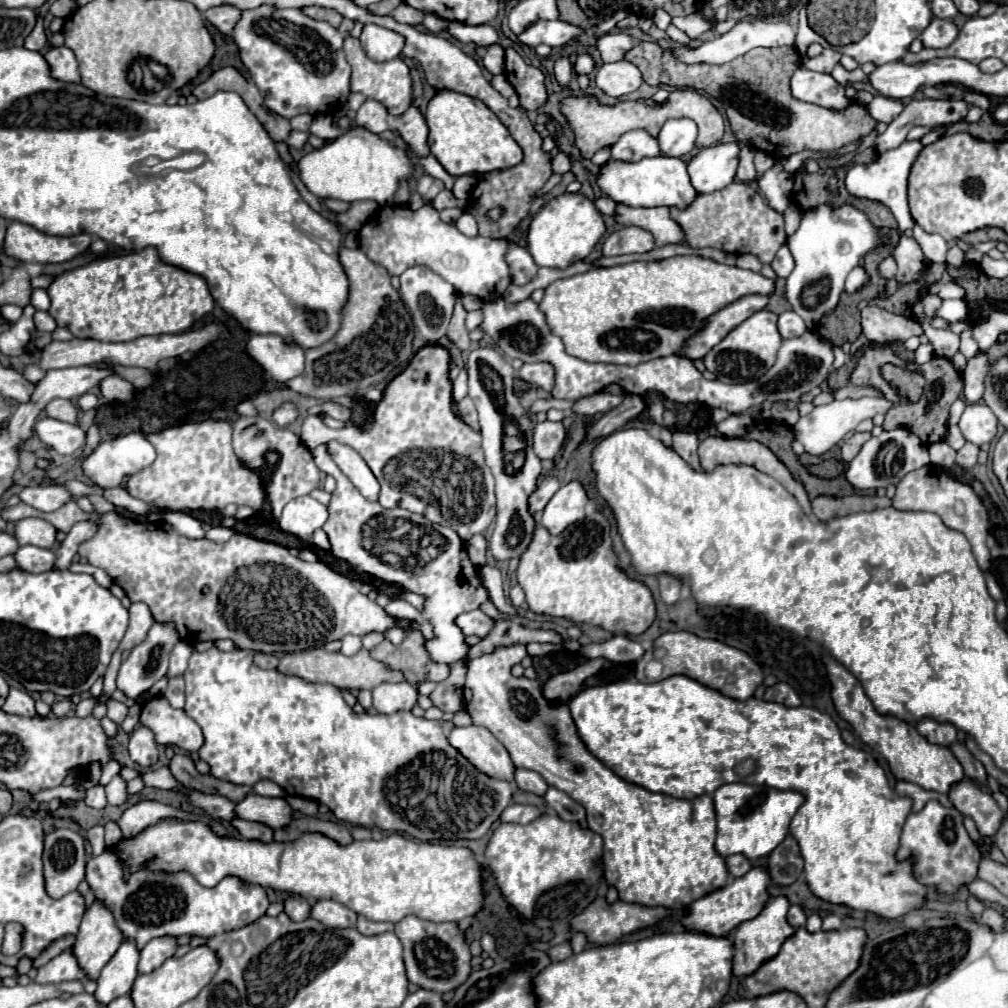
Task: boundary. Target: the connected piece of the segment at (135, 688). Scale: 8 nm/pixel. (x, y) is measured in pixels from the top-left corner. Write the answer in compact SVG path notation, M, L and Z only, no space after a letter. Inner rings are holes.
M168 621L168 623L154 623L146 635L146 639L136 645L128 659L122 661L122 667L120 667L120 673L118 673L118 689L124 691L126 697L130 699L136 699L140 693L146 693L158 679L162 679L168 671L168 661L170 661L170 653L174 649L174 645L180 643L180 635L178 635L178 629L176 629L176 623Z

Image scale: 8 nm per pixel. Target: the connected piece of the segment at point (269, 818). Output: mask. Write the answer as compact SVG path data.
M252 795L236 805L236 817L246 821L258 821L272 829L288 829L292 823L292 807L282 797Z

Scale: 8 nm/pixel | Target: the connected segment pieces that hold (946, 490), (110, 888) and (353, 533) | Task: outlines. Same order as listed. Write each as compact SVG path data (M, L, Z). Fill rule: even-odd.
M924 465L920 469L908 473L906 477L902 477L902 481L896 485L896 495L892 499L892 507L898 511L930 511L930 513L940 515L940 519L944 521L946 527L966 535L966 539L972 545L972 553L978 561L978 567L982 571L988 571L988 567L990 567L990 551L986 547L988 511L970 485L956 481L940 467Z
M114 847L104 849L104 853L88 861L86 881L94 895L112 909L124 937L134 939L140 949L150 939L162 935L214 937L256 921L268 909L266 891L260 885L250 885L234 875L224 877L216 887L202 887L188 871L166 873L152 871L144 865L124 879L124 863Z
M318 445L312 455L318 469L336 479L336 489L328 505L330 517L322 527L330 539L334 557L348 561L352 567L370 577L396 583L406 591L424 595L426 607L422 613L434 625L436 633L434 639L426 641L430 657L448 665L466 657L468 645L464 643L462 631L454 625L454 617L458 613L478 609L478 605L488 599L488 593L478 577L478 569L470 563L460 537L450 527L432 523L422 515L406 509L386 511L380 507L380 503L368 501L338 469L338 465L326 453L326 445Z

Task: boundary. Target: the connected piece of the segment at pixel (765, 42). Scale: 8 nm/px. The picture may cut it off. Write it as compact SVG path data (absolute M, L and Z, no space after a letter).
M746 15L742 17L740 21L736 21L736 25L724 33L724 35L716 35L712 41L706 41L702 47L698 49L688 49L688 47L678 47L674 49L672 53L684 61L684 63L728 63L744 53L748 53L750 49L756 49L756 47L782 47L782 45L794 45L794 39L796 39L796 29L786 23L786 21L764 21L764 19L758 19L754 15Z

